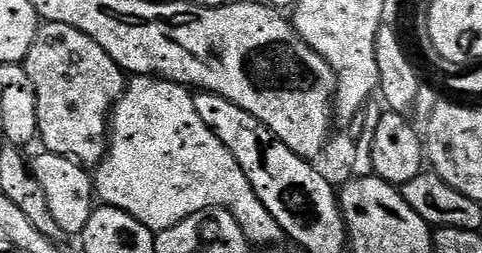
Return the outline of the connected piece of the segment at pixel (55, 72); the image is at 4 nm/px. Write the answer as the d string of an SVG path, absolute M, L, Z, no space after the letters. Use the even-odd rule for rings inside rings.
M56 22L40 25L39 35L29 48L25 65L39 97L42 126L47 126L47 139L43 142L51 142L55 154L72 156L83 164L98 163L101 158L99 145L102 142L104 145L109 134L109 115L115 103L123 97L125 72L89 36ZM75 51L85 56L86 64L86 70L79 70L76 74ZM75 76L82 86L75 86Z

